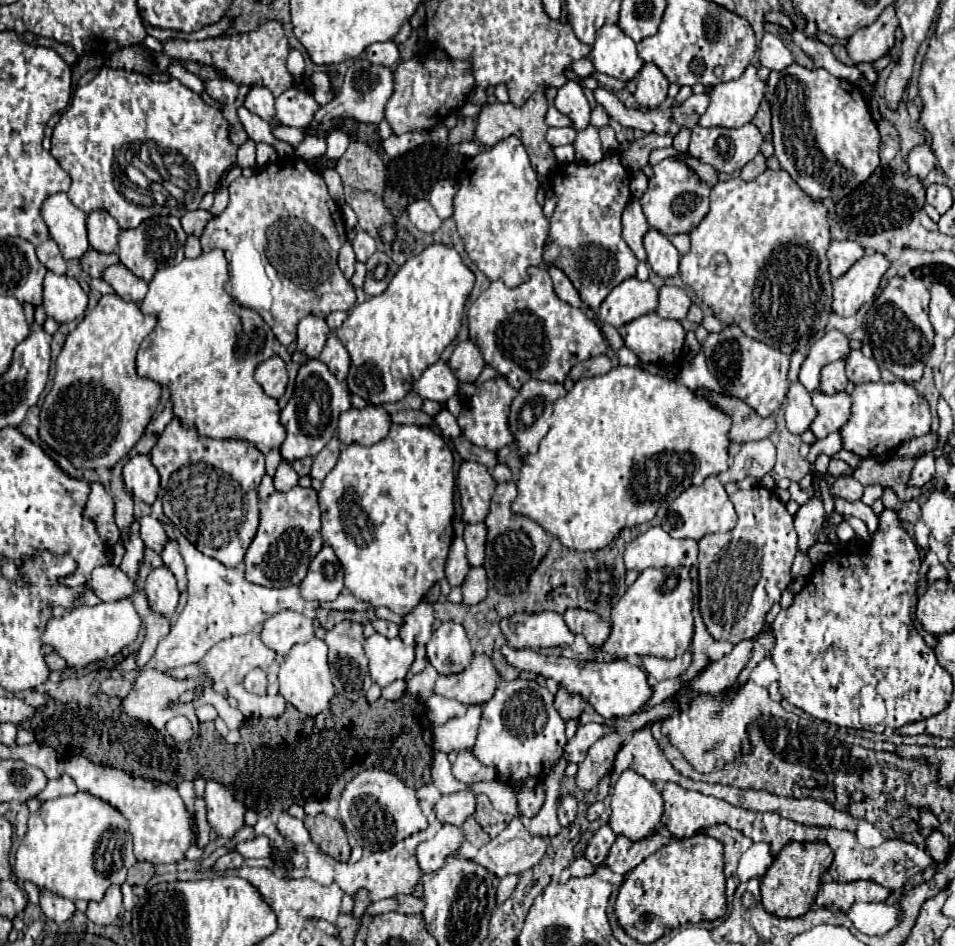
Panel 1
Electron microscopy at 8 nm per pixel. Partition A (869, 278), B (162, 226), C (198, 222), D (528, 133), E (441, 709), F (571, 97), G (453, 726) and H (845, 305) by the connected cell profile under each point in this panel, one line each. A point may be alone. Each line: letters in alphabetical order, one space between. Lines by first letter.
A H
B
C
D
E
F
G

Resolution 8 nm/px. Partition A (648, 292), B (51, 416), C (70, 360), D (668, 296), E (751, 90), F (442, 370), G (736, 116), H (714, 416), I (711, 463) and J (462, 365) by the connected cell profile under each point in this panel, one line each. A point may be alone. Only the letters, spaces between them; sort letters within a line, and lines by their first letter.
A
B C
D
E G
F
H I
J

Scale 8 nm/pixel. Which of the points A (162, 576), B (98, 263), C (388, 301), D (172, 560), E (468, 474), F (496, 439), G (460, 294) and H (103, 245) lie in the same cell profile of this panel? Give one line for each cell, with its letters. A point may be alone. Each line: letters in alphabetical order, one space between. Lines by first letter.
A
B
C G
D
E
F
H

